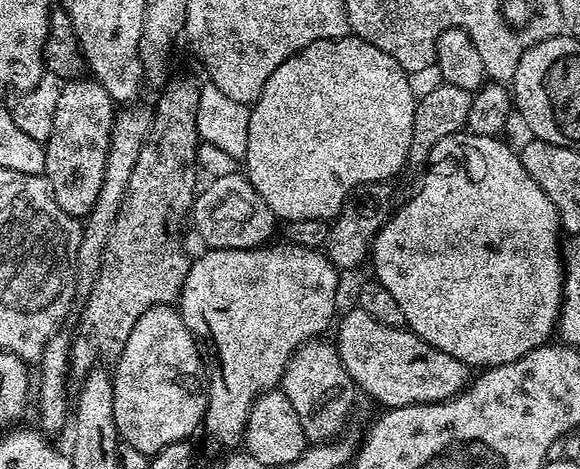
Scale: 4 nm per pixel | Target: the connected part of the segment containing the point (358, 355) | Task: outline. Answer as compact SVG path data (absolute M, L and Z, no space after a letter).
M358 307L339 318L335 326L334 344L340 352L346 371L385 410L401 409L407 405L433 405L448 401L464 392L470 384L470 367L446 351L438 351L417 333L405 327L386 327L374 315L366 315Z

